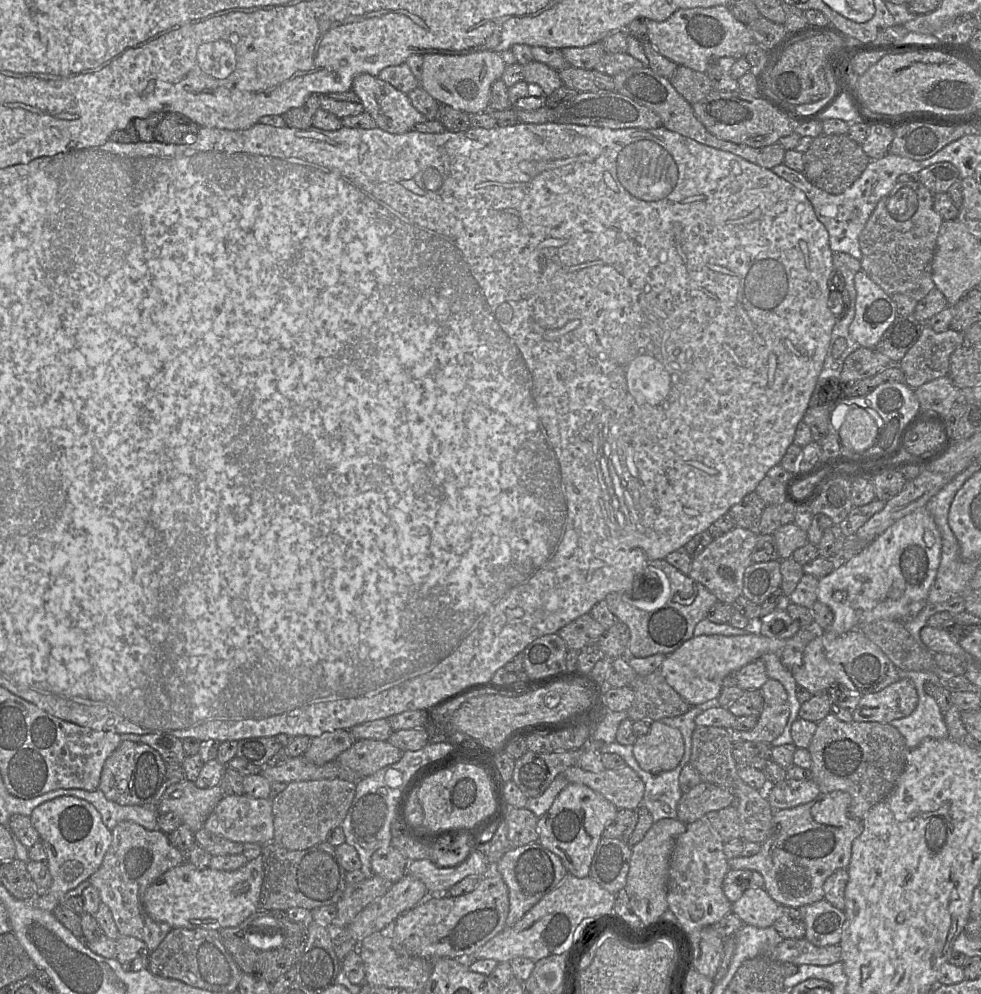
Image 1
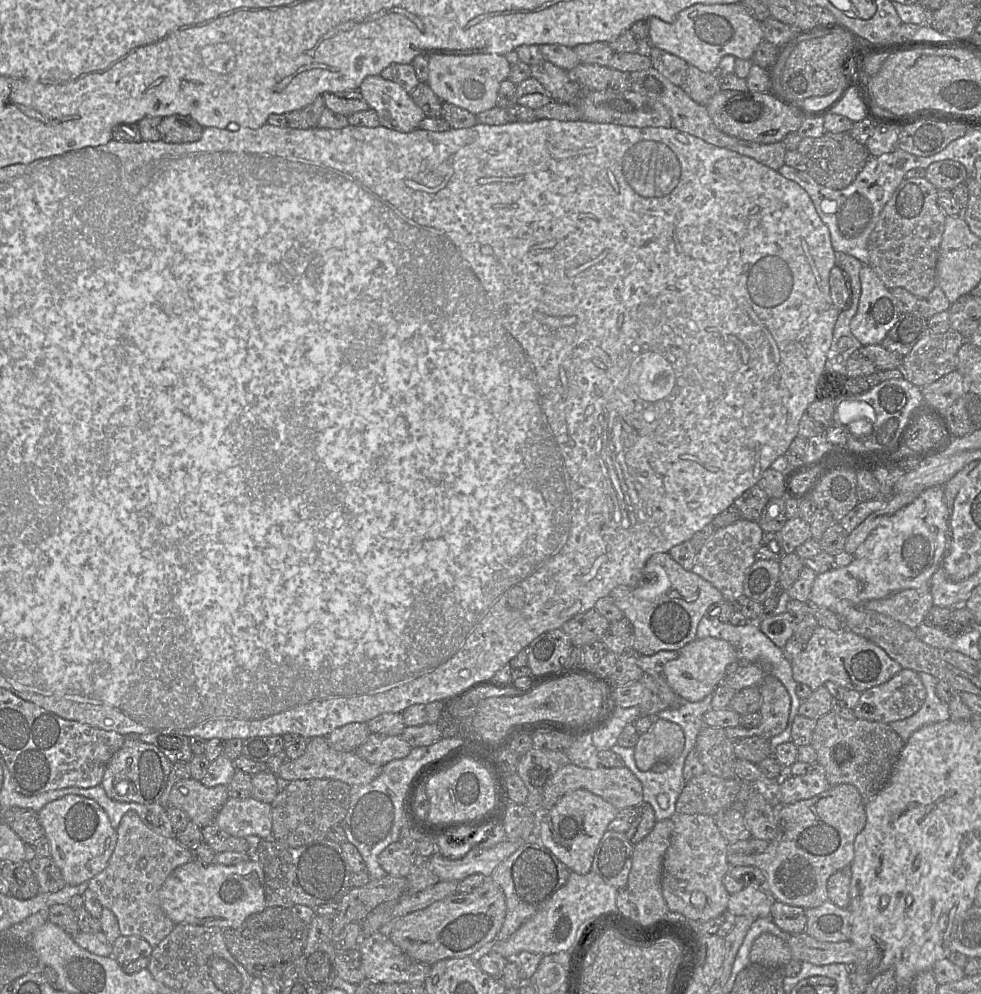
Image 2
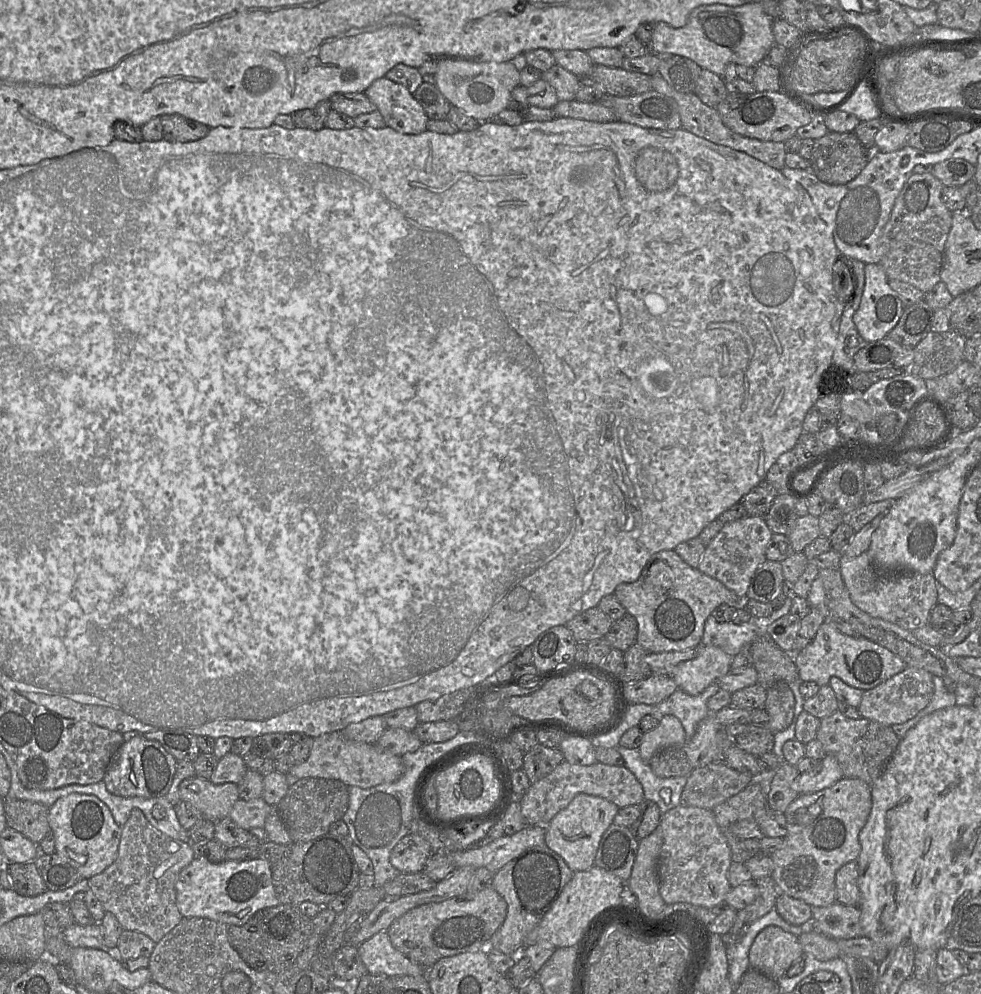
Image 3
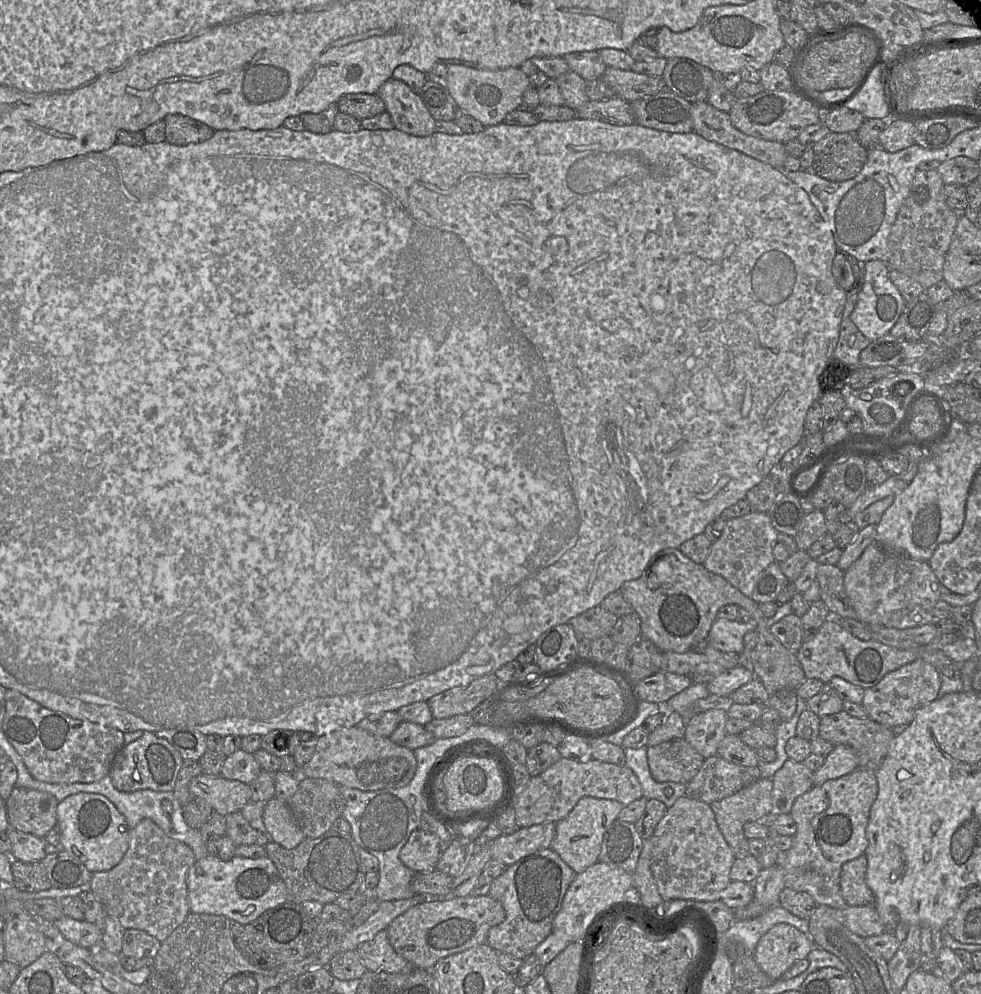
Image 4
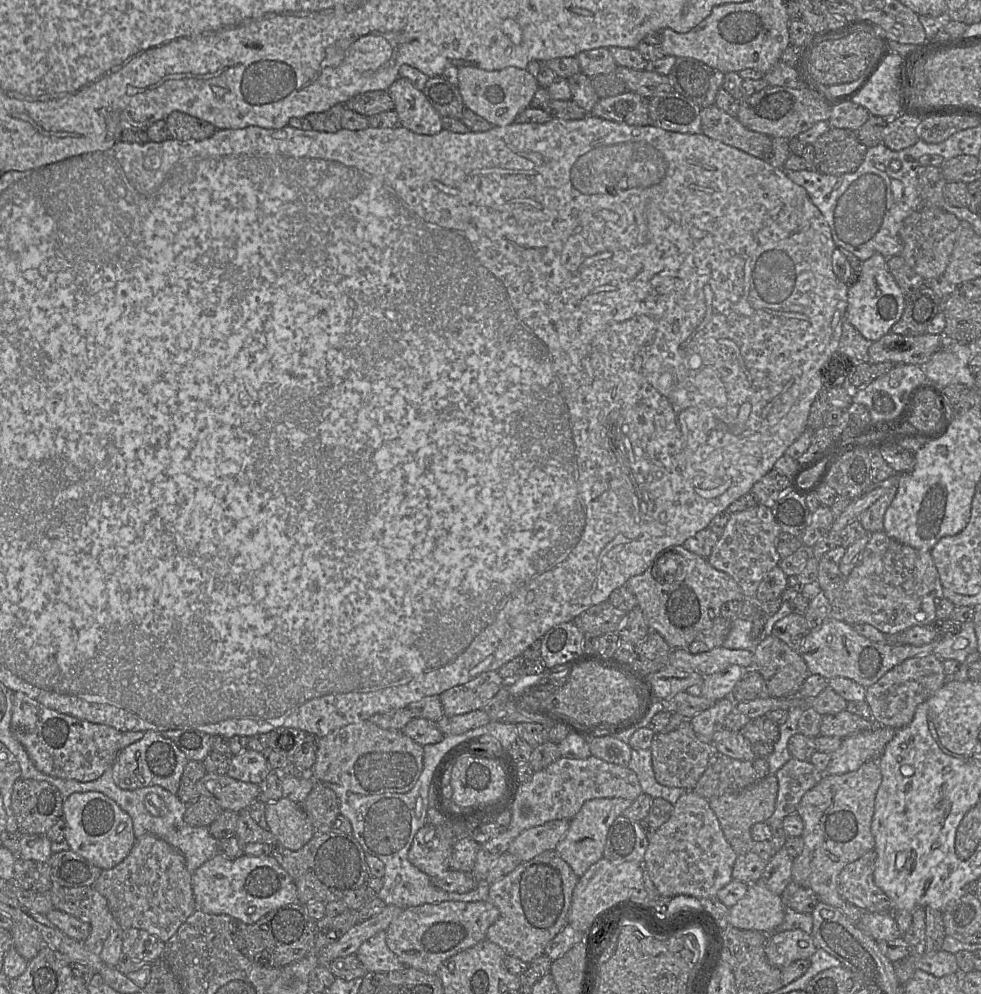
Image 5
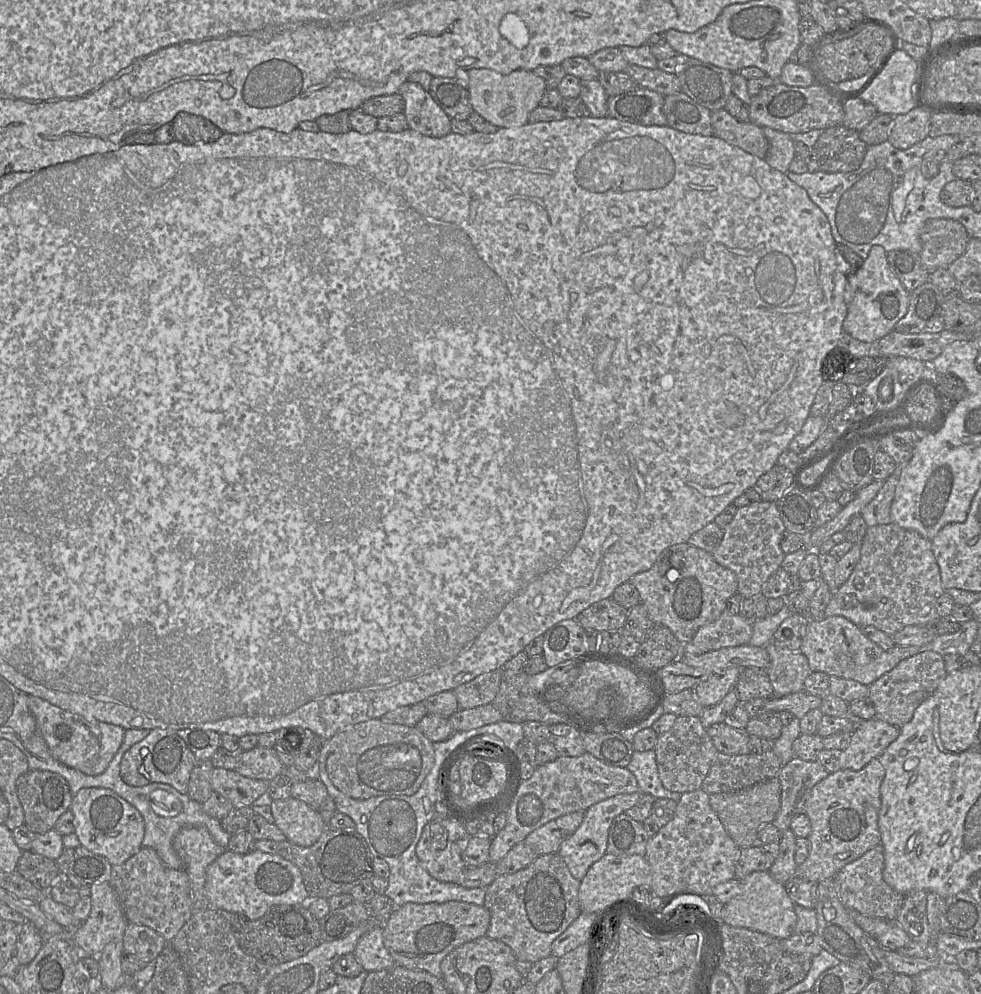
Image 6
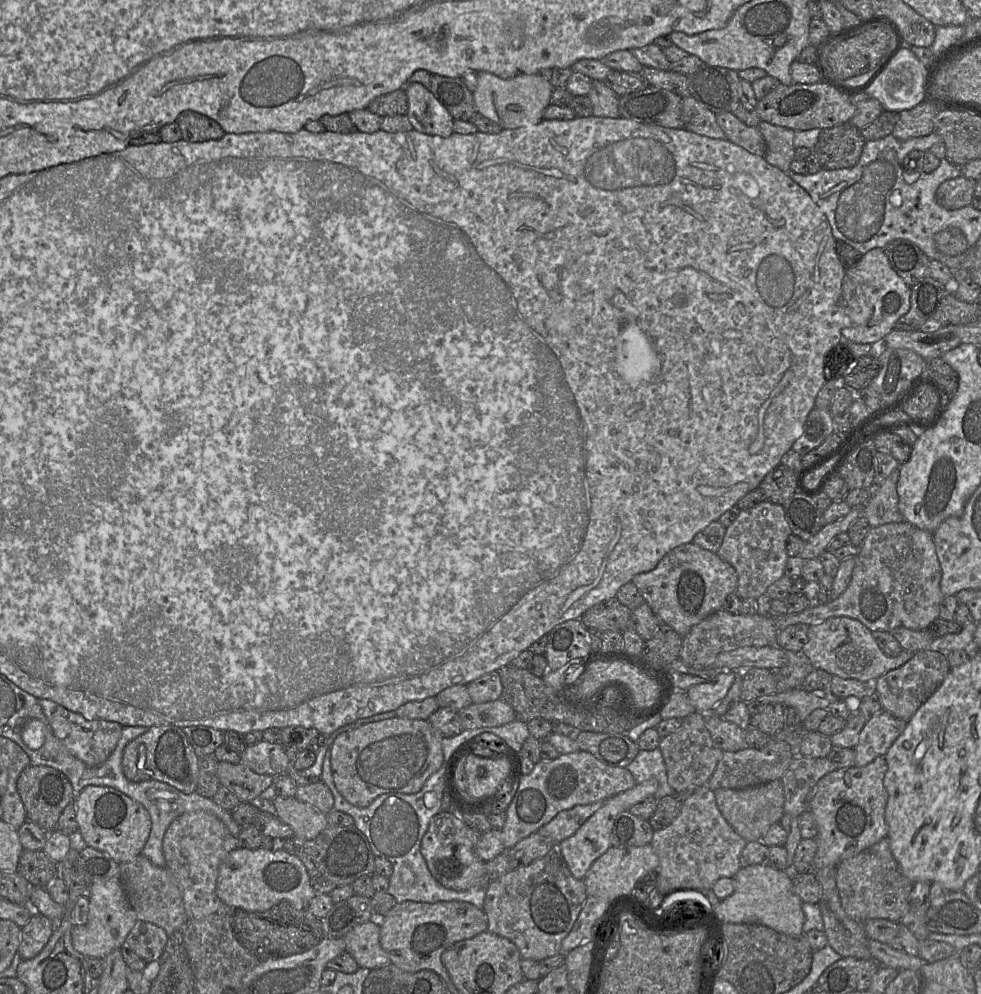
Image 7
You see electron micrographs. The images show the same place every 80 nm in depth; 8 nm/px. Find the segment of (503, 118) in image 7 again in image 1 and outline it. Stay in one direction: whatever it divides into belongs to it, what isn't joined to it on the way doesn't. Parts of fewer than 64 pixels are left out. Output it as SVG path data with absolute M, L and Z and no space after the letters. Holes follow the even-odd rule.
M474 51L458 55L423 54L420 86L439 104L449 105L467 114L489 110L491 86L503 74L506 63L493 51Z

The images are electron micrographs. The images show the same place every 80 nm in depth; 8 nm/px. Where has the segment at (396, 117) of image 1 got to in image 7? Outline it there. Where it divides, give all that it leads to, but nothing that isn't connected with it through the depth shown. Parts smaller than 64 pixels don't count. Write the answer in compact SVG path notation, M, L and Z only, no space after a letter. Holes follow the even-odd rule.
M408 83L403 89L408 97L406 115L415 131L440 137L454 133L454 118L429 89L421 83Z

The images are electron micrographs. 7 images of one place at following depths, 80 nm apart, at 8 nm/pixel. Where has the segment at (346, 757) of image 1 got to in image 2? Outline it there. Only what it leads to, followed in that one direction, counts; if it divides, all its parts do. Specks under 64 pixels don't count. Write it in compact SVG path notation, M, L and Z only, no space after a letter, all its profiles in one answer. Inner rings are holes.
M370 734L355 753L370 764L384 766L385 764L405 758L412 747L400 736Z

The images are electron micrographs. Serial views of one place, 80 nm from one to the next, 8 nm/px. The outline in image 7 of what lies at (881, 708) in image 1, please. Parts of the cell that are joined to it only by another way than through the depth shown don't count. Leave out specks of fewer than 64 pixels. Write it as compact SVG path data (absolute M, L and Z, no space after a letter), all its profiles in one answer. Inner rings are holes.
M918 651L902 666L890 670L875 680L872 683L873 691L883 711L898 719L909 721L918 708L939 688L950 669L947 656L937 651Z

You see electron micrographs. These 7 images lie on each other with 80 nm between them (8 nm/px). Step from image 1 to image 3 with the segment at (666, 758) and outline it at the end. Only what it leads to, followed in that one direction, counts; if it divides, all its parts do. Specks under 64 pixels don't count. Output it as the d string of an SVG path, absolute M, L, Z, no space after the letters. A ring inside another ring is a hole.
M673 715L662 717L658 726L644 732L638 747L642 760L649 763L660 750L669 747L683 747L686 744L685 730L678 718Z

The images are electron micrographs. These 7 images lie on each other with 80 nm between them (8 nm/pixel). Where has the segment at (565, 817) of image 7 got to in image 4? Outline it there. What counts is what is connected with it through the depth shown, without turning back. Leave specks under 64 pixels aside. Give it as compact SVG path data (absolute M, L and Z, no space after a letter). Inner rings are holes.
M544 822L518 828L511 834L501 834L485 845L488 845L492 860L508 867L537 850L550 848L555 830L556 823Z

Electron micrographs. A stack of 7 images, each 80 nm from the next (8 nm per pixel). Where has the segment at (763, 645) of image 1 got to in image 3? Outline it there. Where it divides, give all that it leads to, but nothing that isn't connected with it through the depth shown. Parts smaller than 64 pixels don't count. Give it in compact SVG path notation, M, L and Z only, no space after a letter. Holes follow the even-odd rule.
M700 645L697 655L680 663L672 678L679 689L696 696L724 677L731 670L732 660L733 657L719 647Z

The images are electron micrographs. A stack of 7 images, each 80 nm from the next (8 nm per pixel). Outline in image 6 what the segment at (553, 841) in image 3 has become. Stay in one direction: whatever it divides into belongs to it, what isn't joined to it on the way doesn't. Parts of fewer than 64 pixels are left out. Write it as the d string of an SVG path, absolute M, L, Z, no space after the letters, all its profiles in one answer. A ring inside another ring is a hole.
M641 791L629 794L617 794L590 806L584 812L584 818L576 831L559 846L558 853L566 863L572 876L581 880L589 867L598 861L606 852L608 832L616 816L633 807L642 796Z

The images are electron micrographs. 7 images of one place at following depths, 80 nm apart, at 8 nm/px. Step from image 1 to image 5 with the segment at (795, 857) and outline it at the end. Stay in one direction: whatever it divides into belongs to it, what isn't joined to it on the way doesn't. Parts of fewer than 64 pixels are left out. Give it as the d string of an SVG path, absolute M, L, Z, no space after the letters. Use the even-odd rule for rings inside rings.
M871 759L859 769L844 774L824 774L823 778L807 791L797 808L804 822L803 850L792 862L792 881L811 889L819 901L842 911L857 923L862 909L844 900L838 892L838 876L842 869L875 847L871 831L874 804L882 774L877 759Z

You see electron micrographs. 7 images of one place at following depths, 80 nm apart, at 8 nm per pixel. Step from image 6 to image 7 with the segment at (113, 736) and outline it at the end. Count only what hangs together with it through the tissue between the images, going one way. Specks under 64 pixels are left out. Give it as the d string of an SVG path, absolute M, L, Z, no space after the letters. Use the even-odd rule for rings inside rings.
M38 699L39 704L56 738L77 759L89 767L103 764L115 749L123 726L107 720L87 720L81 714L47 699Z

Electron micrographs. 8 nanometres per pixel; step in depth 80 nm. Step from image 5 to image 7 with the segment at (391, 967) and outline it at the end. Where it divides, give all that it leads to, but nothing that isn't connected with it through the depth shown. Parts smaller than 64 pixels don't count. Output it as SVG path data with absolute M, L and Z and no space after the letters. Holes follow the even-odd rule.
M374 915L370 921L355 926L343 939L345 952L356 960L359 967L374 970L391 964L380 944L380 919Z

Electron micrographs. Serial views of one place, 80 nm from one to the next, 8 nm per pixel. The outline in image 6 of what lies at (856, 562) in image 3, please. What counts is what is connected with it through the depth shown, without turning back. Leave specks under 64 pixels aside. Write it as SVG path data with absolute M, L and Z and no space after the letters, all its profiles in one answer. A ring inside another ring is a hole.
M895 523L872 526L867 528L861 542L858 564L849 579L833 593L823 617L842 616L859 627L873 626L893 636L906 626L926 626L939 617L937 602L944 592L931 540Z

